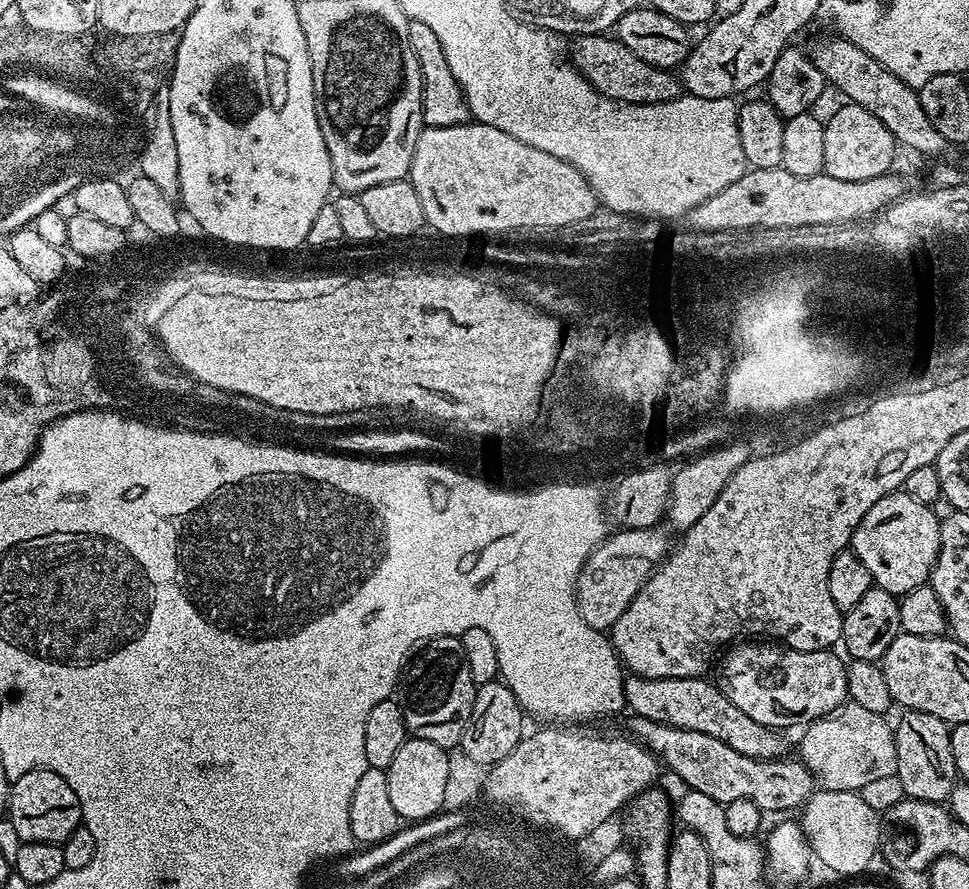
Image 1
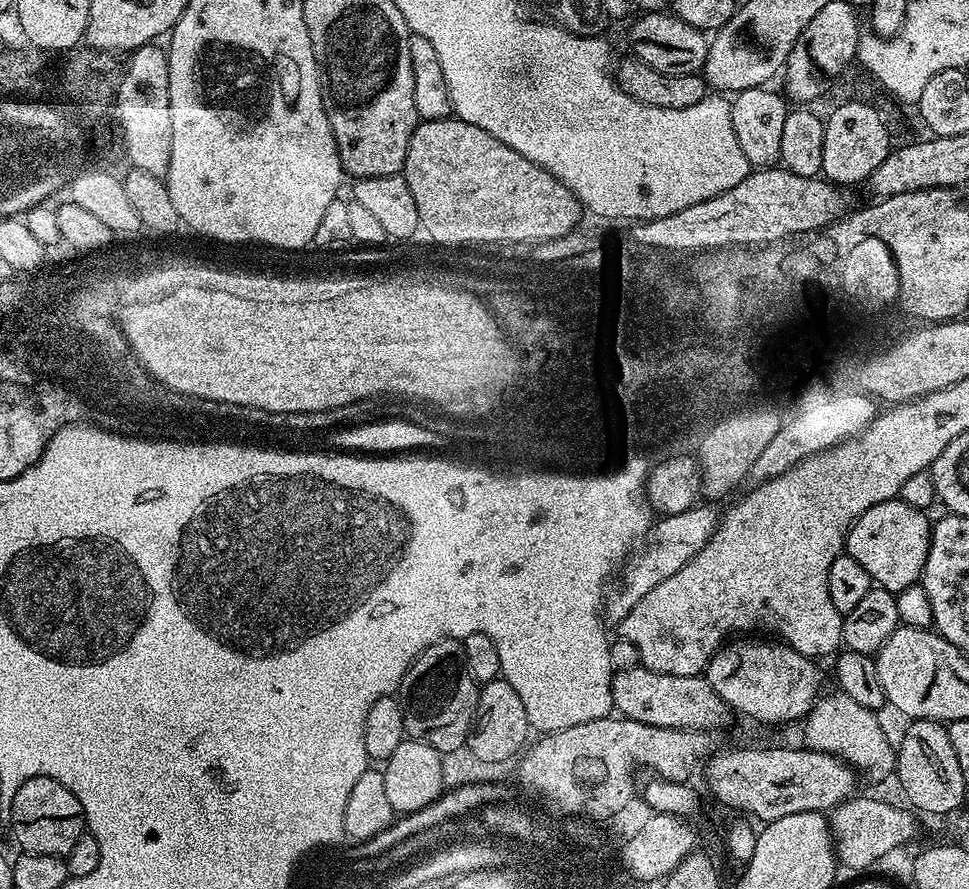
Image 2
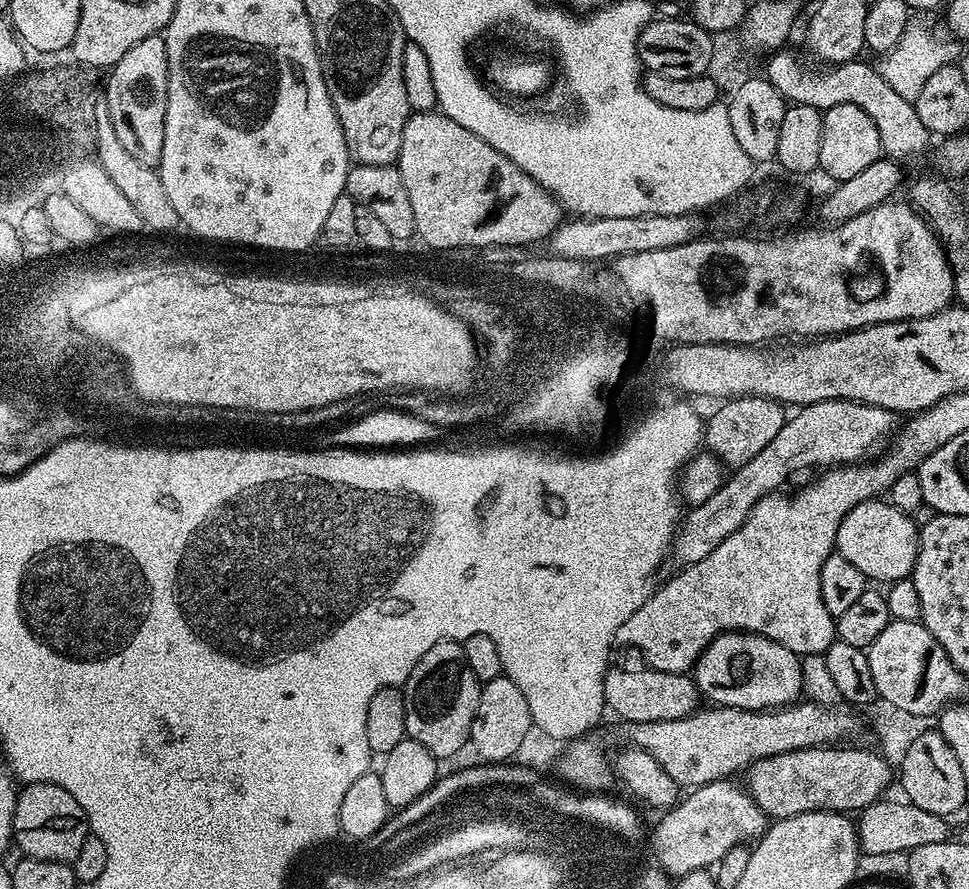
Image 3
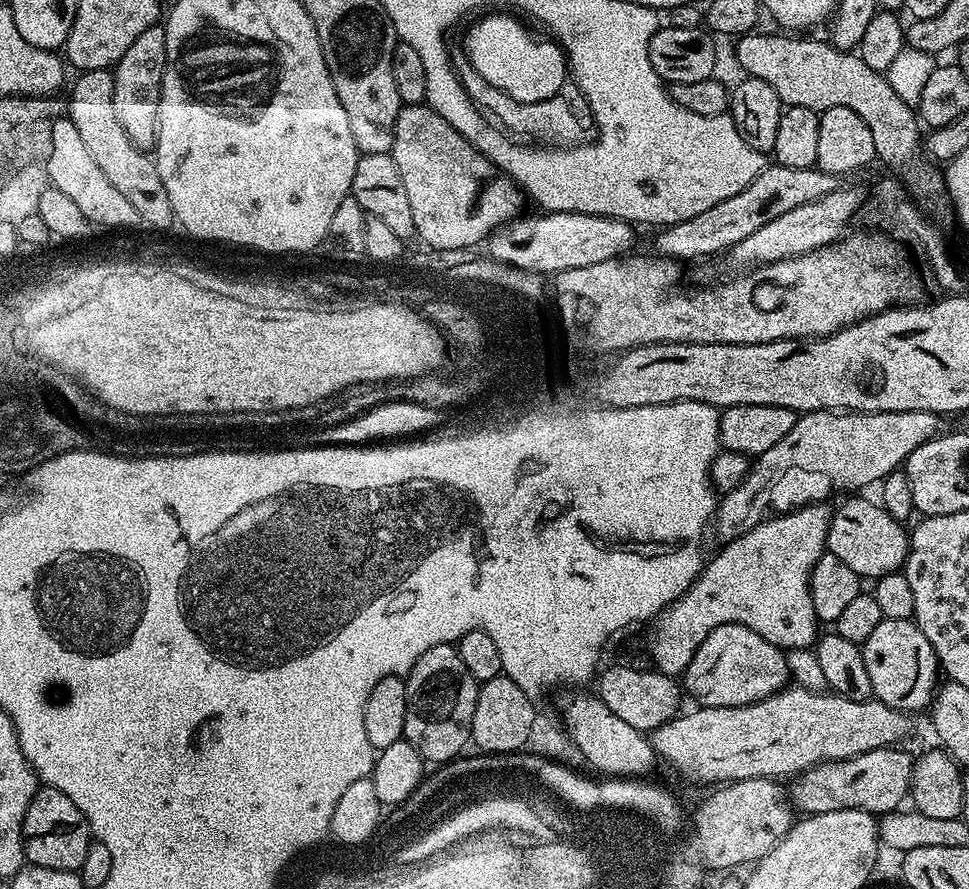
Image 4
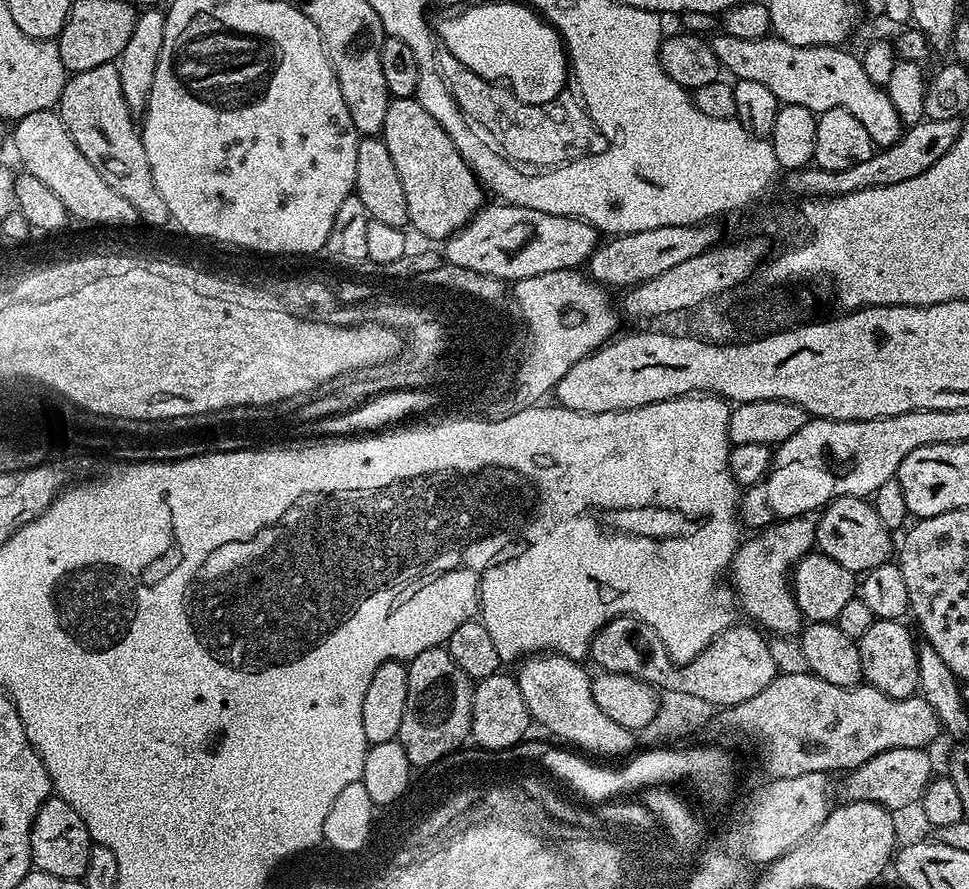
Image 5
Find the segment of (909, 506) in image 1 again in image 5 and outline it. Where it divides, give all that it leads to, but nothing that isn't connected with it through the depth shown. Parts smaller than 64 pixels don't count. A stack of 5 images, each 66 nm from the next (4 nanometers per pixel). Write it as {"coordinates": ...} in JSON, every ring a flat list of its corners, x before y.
{"coordinates":[[840,496,824,505,819,513,816,525,815,547,825,552,838,566,846,566,853,574,869,572,889,563,894,552,894,536,886,526,882,526,882,518,872,509,871,503,862,496]]}

